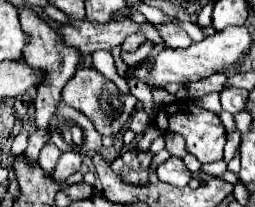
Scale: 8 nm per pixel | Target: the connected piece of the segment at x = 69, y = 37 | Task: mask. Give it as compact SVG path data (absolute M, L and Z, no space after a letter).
M123 19L117 23L113 23L113 21L109 21L109 23L69 21L61 27L57 27L55 31L59 31L59 37L67 47L75 47L81 55L91 55L97 49L109 51L109 49L121 45L125 41L125 37L135 31L143 31L153 45L161 43L161 37L151 23L137 25L131 19Z

